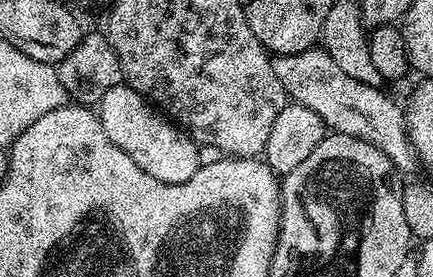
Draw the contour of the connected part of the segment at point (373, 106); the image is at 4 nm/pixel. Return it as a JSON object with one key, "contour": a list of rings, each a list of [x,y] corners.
{"contour":[[[313,48],[297,54],[281,54],[272,58],[272,67],[274,68],[274,76],[278,76],[285,95],[293,103],[313,109],[321,117],[329,131],[354,136],[358,140],[369,142],[391,160],[393,167],[399,173],[401,170],[402,173],[408,174],[412,169],[417,169],[416,153],[412,150],[408,134],[404,131],[404,110],[401,107],[396,107],[390,99],[386,98],[381,89],[362,84],[362,80],[354,80],[352,77],[346,76],[346,72],[342,72],[342,68],[338,68],[338,64],[334,64],[323,48]]]}

